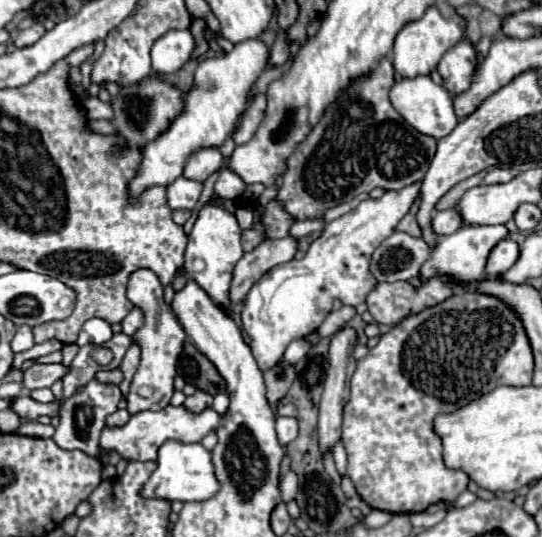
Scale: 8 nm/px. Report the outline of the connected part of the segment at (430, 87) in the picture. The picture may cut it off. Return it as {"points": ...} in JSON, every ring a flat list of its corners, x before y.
{"points":[[429,76,403,78,391,88,391,104,403,116,407,124,411,124,417,132,433,136,435,140,447,136,457,126,457,116,453,110,453,96,439,84,435,84]]}

